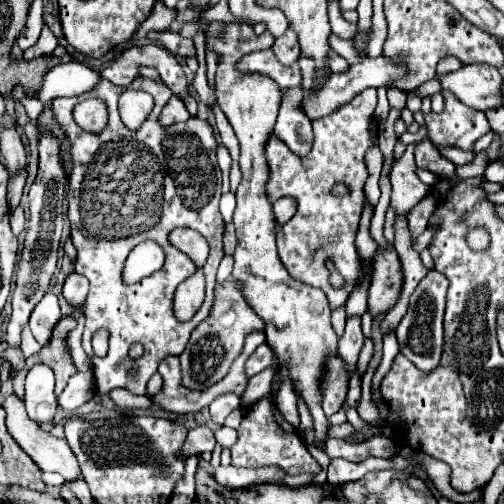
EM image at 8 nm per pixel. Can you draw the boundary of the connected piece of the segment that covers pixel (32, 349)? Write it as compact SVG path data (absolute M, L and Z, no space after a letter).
M25 326L23 334L21 334L21 350L23 350L25 358L39 352L39 348L41 348L41 344L37 344L37 340L33 340L33 334L29 332L29 326Z

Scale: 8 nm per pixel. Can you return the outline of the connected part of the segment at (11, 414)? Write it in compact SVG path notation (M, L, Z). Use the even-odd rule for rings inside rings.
M9 394L7 400L5 400L5 404L3 404L1 408L5 408L5 412L7 412L7 430L9 430L9 434L11 434L11 436L15 438L15 442L33 458L33 462L35 462L43 472L59 472L65 480L73 480L73 478L79 476L81 470L79 470L77 458L73 456L73 452L71 452L67 440L55 438L55 436L51 436L49 432L43 432L43 430L39 428L39 424L33 422L33 420L27 416L23 400L19 400L15 394Z

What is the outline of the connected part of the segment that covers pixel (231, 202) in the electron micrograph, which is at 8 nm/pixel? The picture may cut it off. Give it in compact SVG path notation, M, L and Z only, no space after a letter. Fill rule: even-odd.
M227 192L221 196L221 214L223 214L223 220L229 224L233 220L233 210L235 210L235 194L233 192Z

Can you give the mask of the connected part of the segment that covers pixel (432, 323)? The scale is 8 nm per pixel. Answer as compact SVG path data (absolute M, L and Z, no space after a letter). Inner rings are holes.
M429 270L427 276L417 284L415 292L411 294L407 314L401 318L401 322L397 326L399 352L403 356L407 356L417 368L421 368L425 372L433 370L439 364L439 358L441 358L445 296L447 296L447 278L437 270Z

